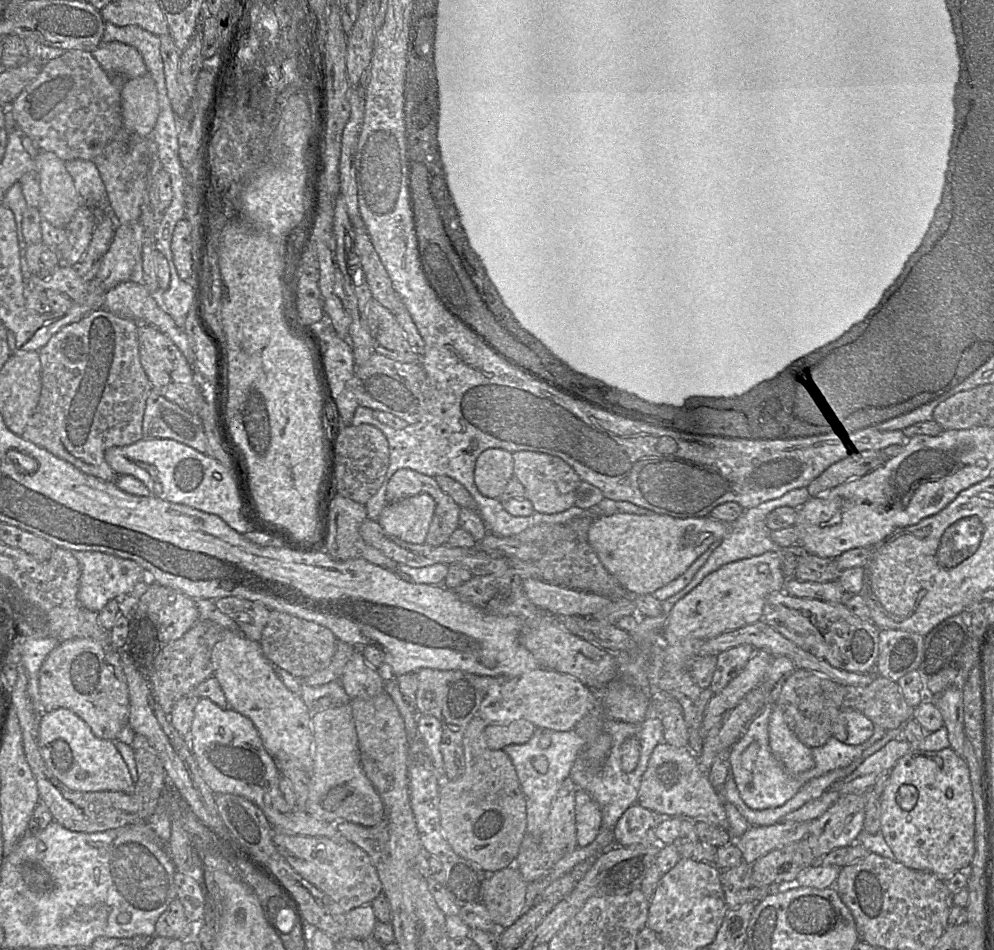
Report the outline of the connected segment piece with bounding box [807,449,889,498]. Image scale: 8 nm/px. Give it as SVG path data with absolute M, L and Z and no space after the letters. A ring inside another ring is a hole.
M862 449L831 465L814 479L807 490L811 498L818 497L851 479L861 477L883 465L889 457L884 449Z

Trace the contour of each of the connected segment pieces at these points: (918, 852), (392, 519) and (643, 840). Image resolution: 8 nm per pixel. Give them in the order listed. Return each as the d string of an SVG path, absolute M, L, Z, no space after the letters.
M951 747L940 751L911 749L891 769L880 804L881 833L898 862L917 871L932 873L941 880L970 867L975 853L975 806L970 772L965 760Z
M427 493L388 503L378 523L389 534L413 544L424 544L434 514L435 500Z
M638 803L630 806L617 821L613 832L618 846L658 844L656 828L660 818Z

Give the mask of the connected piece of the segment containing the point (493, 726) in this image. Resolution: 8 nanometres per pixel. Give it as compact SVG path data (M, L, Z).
M526 719L509 723L490 723L484 731L484 737L490 749L503 749L509 744L527 742L536 729L536 725Z

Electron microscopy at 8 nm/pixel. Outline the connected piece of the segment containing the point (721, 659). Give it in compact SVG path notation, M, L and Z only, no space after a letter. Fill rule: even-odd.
M739 645L717 655L717 666L711 686L715 694L721 692L746 667L756 650L750 645Z

